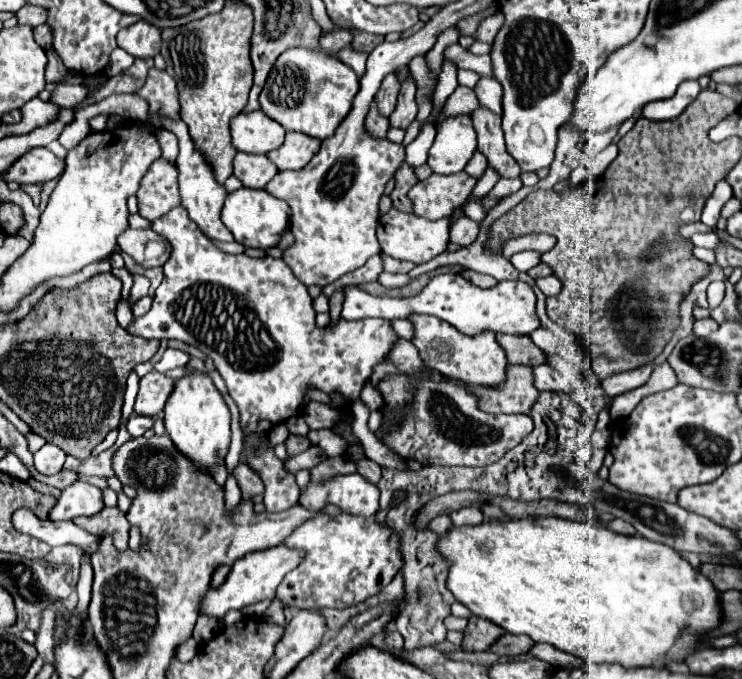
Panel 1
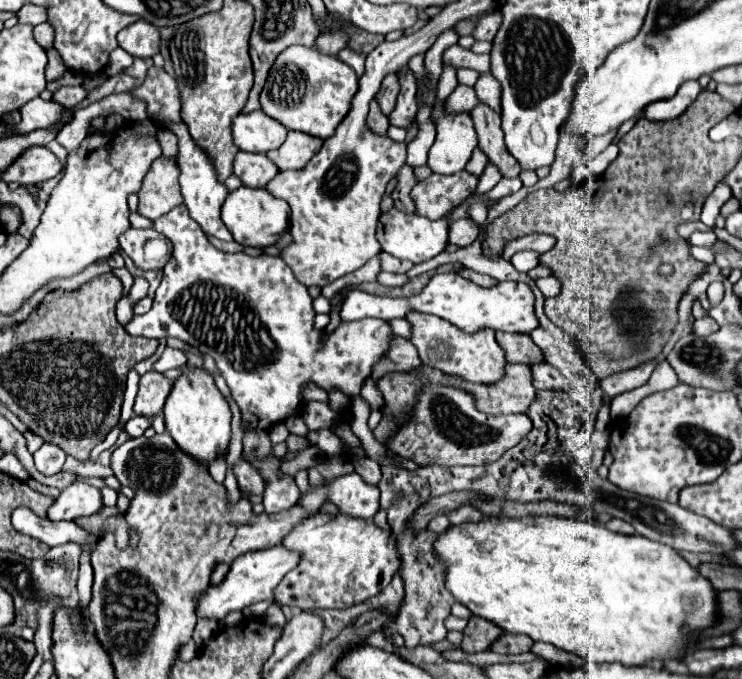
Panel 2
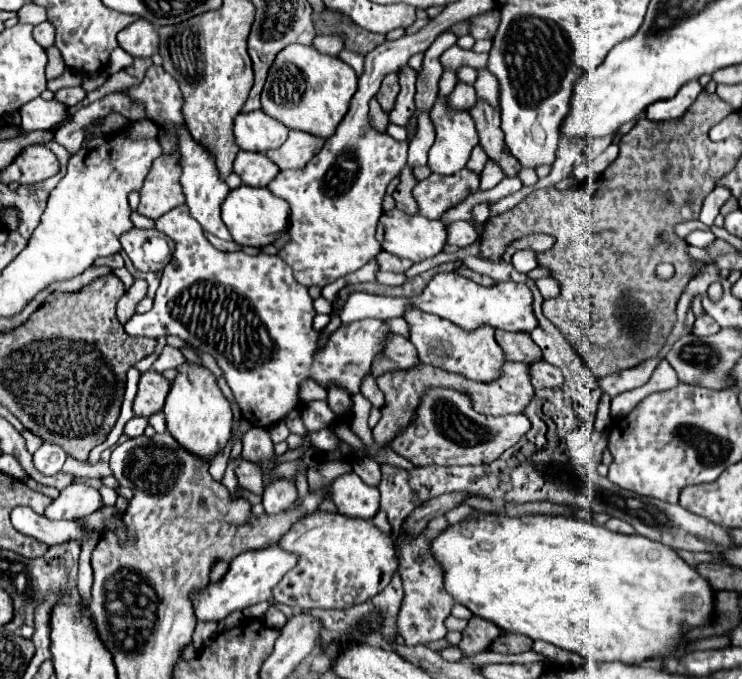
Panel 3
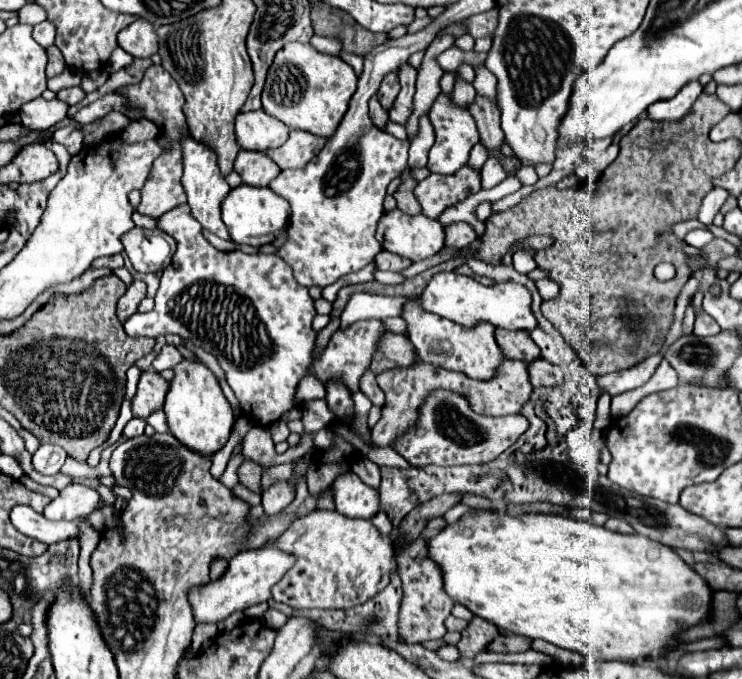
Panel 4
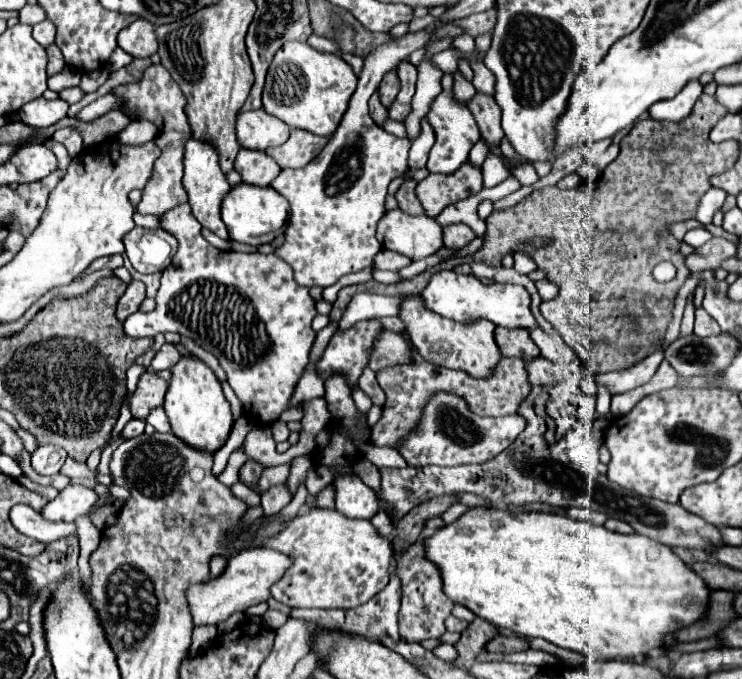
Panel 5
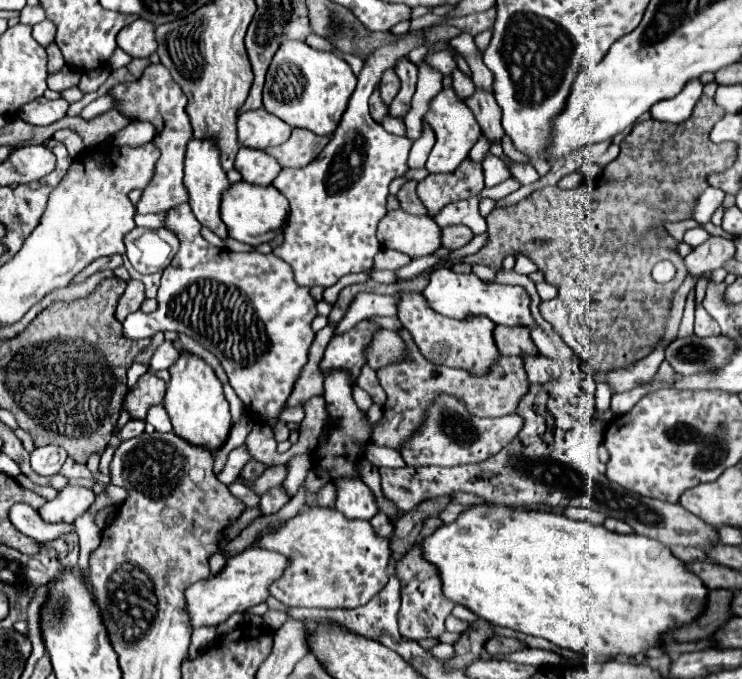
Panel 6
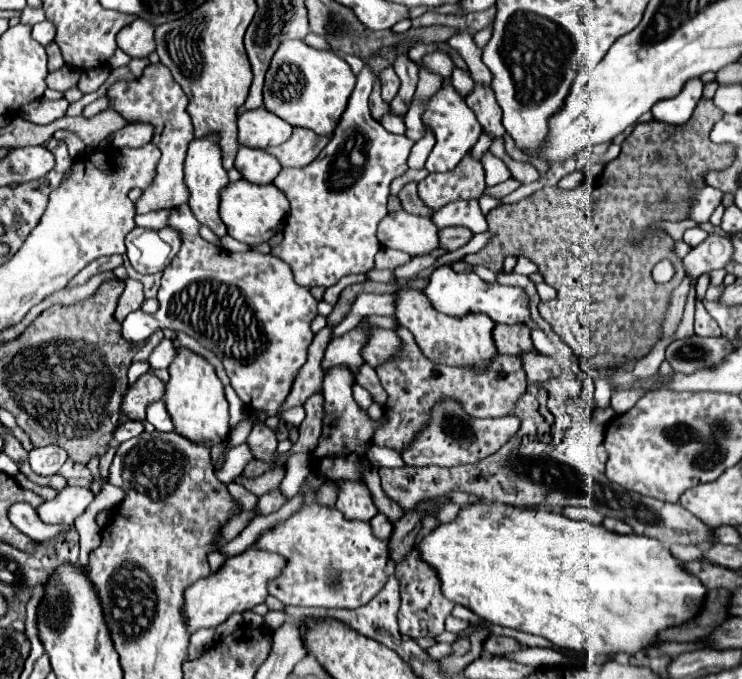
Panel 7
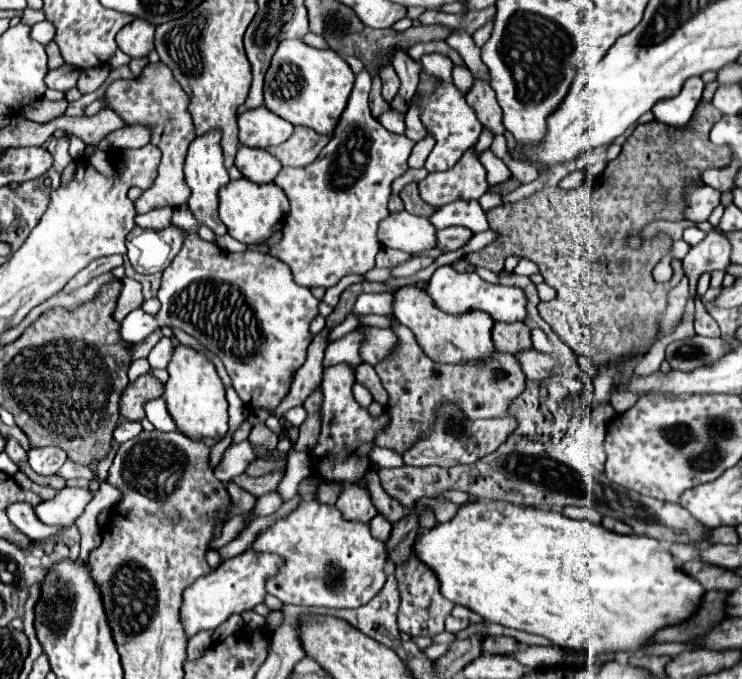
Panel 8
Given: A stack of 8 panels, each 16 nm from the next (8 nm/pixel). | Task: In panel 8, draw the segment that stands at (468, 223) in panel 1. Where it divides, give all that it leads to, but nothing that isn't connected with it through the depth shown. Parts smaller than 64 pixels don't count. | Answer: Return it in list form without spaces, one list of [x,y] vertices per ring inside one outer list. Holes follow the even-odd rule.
[[[452,226],[452,228],[444,228],[438,232],[438,248],[444,252],[452,252],[462,248],[470,238],[472,238],[472,230],[464,228],[464,226]]]

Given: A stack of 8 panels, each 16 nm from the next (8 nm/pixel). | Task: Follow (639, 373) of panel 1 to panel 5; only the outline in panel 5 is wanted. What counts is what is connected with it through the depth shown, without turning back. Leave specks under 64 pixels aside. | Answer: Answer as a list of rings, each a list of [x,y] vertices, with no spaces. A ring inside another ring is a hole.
[[[658,350],[652,356],[644,358],[644,362],[634,364],[632,368],[618,370],[612,374],[596,374],[594,377],[600,386],[606,386],[608,392],[614,396],[614,394],[620,394],[620,392],[626,392],[626,390],[632,390],[636,386],[646,384],[654,376],[662,358],[664,358],[664,354]]]

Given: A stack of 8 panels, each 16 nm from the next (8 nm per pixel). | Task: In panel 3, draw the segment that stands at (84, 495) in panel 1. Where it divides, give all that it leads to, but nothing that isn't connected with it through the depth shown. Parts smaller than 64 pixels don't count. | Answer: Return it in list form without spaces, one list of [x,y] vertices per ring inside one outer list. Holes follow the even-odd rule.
[[[74,482],[46,508],[48,520],[78,520],[102,508],[100,492],[88,484]]]

